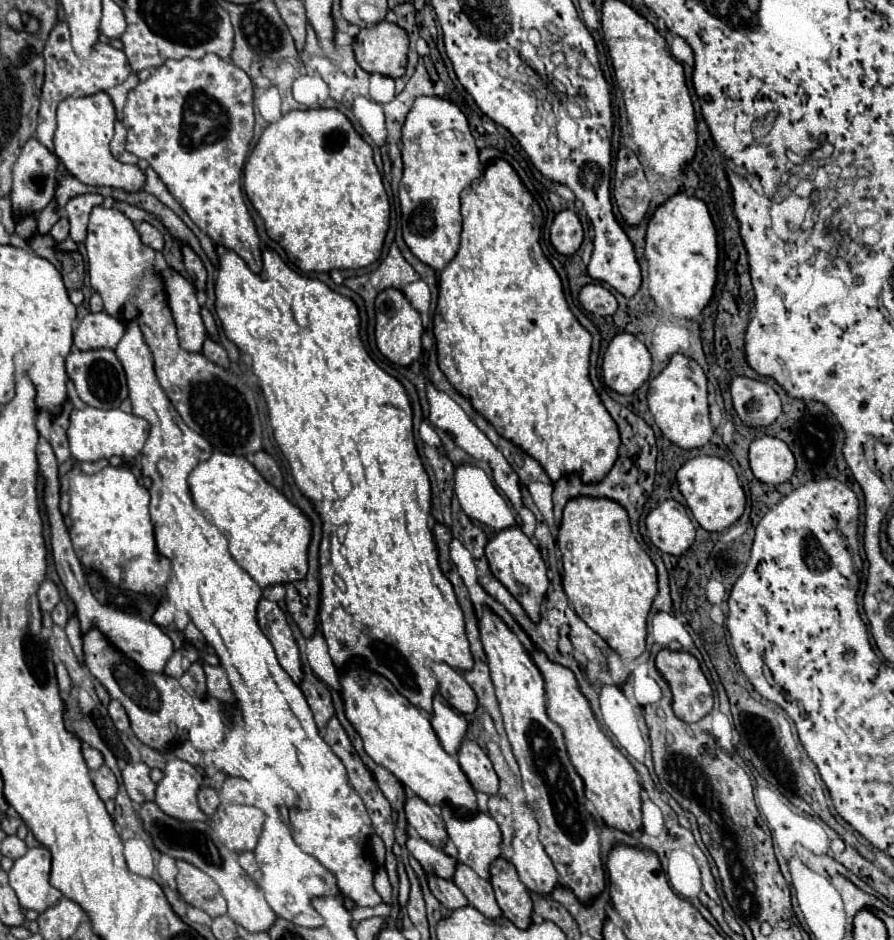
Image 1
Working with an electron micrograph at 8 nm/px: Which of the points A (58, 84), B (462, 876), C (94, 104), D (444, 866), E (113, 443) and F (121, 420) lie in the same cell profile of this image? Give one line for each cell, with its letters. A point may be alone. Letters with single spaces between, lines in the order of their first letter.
A
B
C
D
E F

